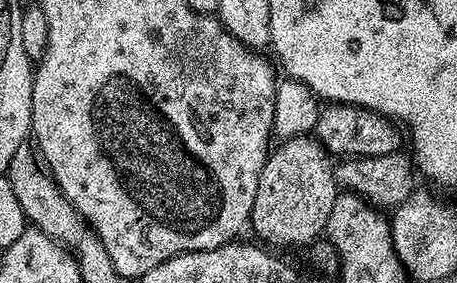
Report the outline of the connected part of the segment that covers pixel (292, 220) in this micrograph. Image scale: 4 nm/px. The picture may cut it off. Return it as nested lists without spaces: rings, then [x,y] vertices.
[[[298,135],[282,140],[268,154],[261,169],[257,197],[253,197],[250,230],[255,230],[264,244],[280,243],[283,247],[314,244],[326,232],[333,201],[340,194],[332,156],[317,138]]]

